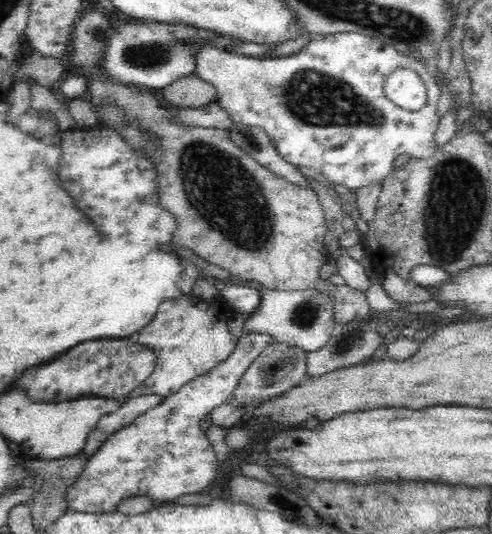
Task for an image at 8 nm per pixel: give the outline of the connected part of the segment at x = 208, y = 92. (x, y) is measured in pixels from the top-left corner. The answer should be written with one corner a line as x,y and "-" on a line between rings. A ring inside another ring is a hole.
193,74
182,76
160,92
160,100
172,108
200,108
217,100
217,88

